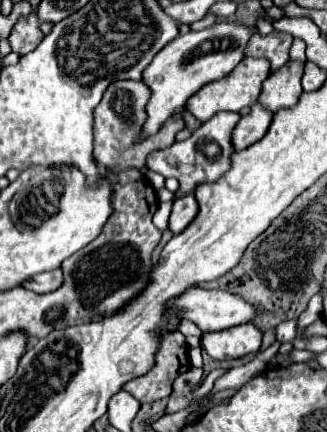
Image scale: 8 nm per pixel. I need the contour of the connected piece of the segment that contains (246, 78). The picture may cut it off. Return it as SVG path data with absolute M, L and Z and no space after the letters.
M245 57L245 61L241 61L241 65L237 65L237 69L233 69L229 73L229 77L223 77L221 81L213 81L209 85L203 85L193 97L189 97L189 101L187 101L185 107L199 121L207 121L215 113L219 113L219 111L235 111L235 113L239 113L243 107L251 107L259 99L261 85L269 77L269 73L271 73L271 67L269 67L267 59Z

